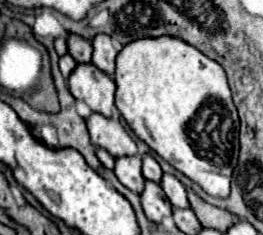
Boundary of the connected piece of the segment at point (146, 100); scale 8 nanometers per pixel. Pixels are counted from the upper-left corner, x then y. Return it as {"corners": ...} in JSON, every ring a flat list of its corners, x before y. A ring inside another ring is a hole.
{"corners":[[162,36,134,40,122,48,116,58,116,108,128,122,132,132,144,140,158,156,162,156,170,166,188,176,192,182,200,184,202,190,214,198,228,198,232,172,238,162,240,142,238,130,240,120,232,94,226,82,224,68,204,56,194,46,182,42,180,38]]}

